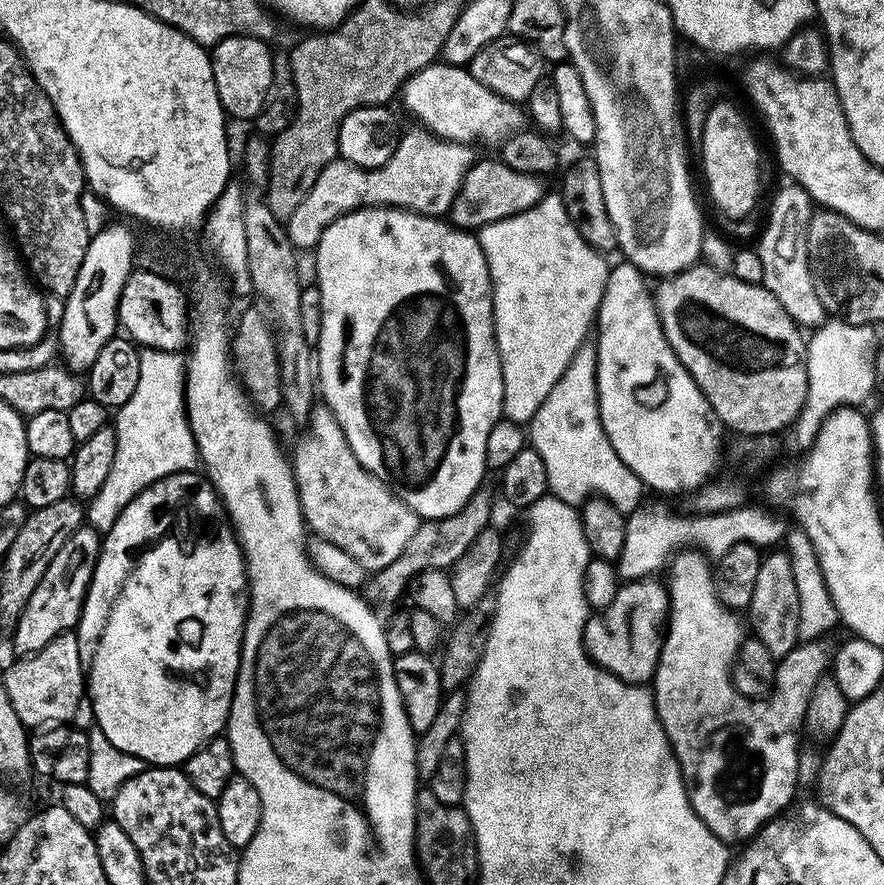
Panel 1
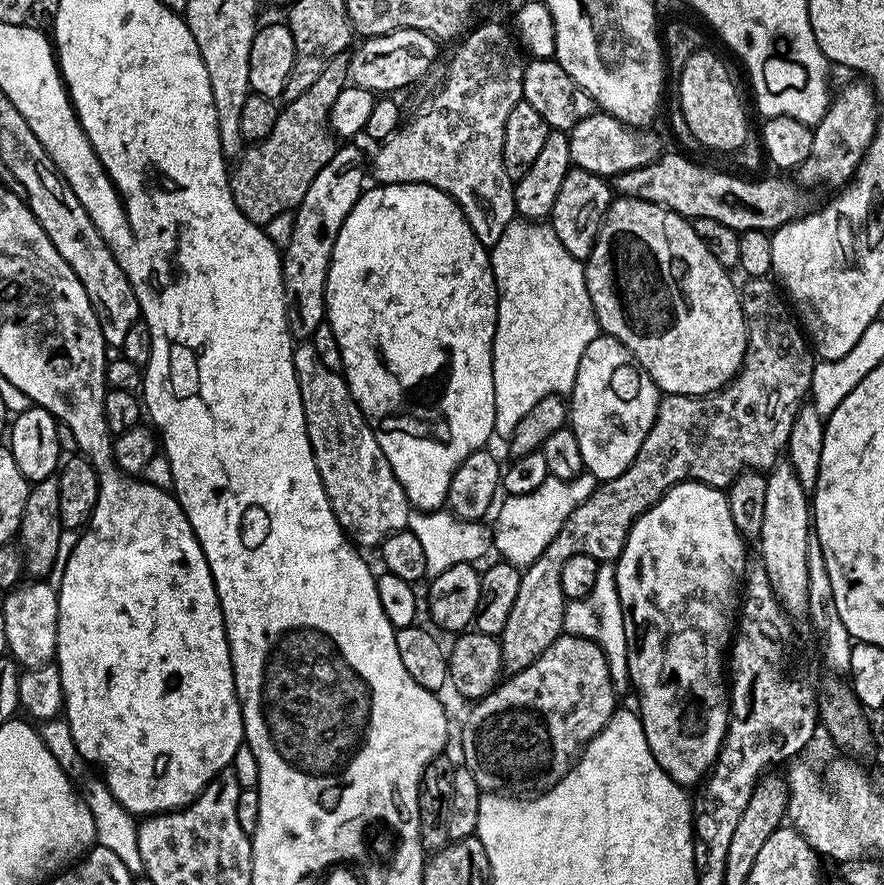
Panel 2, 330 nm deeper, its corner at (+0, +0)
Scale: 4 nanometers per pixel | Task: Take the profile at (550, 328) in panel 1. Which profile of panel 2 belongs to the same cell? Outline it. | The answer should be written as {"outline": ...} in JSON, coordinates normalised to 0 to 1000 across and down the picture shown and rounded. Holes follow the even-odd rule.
{"outline":[[[592,246],[580,247],[579,252],[572,254],[568,260],[568,269],[554,282],[557,296],[557,308],[561,315],[561,332],[563,342],[561,346],[561,381],[557,388],[557,421],[559,423],[559,477],[555,482],[563,492],[569,495],[577,495],[581,490],[581,481],[595,472],[595,468],[613,450],[619,447],[638,447],[646,444],[652,424],[654,423],[654,409],[658,409],[658,399],[663,397],[663,391],[672,386],[672,382],[680,379],[679,365],[674,362],[672,346],[667,341],[667,332],[663,328],[663,314],[661,313],[661,298],[652,294],[631,273],[631,264],[627,264],[623,252],[620,251],[598,251]]]}

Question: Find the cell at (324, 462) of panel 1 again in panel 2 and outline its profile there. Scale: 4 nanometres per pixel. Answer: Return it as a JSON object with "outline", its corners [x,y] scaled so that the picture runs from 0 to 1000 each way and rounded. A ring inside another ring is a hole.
{"outline":[[[352,386],[336,388],[330,394],[330,408],[337,427],[337,441],[342,445],[344,455],[344,471],[351,504],[357,519],[360,536],[364,540],[364,549],[380,582],[380,589],[385,591],[385,598],[399,615],[408,620],[424,620],[441,603],[460,598],[464,571],[459,558],[441,522],[437,522],[437,513],[432,513],[432,504],[428,504],[428,495],[421,489],[416,473],[404,459],[388,424],[373,418],[373,414],[364,410],[364,405],[360,405],[360,395],[355,395]]]}

